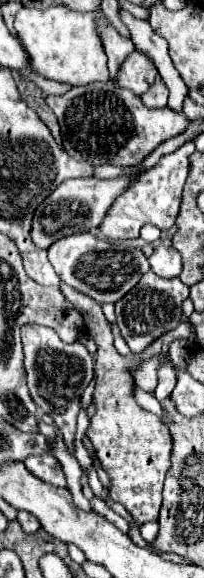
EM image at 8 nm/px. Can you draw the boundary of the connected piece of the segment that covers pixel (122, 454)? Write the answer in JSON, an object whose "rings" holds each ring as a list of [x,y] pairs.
{"rings":[[[66,283],[60,285],[60,291],[84,315],[88,331],[98,345],[98,351],[96,351],[96,379],[98,381],[96,381],[96,391],[94,391],[98,411],[90,419],[86,437],[92,441],[96,459],[100,461],[102,469],[110,477],[110,497],[116,503],[124,505],[138,525],[144,525],[148,521],[158,521],[160,507],[162,507],[162,483],[164,483],[166,471],[170,469],[172,445],[170,445],[168,427],[158,419],[158,415],[144,411],[132,395],[134,383],[130,377],[130,369],[138,367],[142,359],[138,355],[122,357],[116,351],[112,329],[100,305],[94,299],[74,291]]]}

